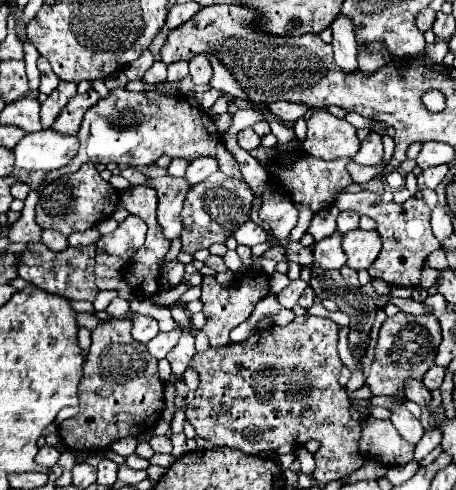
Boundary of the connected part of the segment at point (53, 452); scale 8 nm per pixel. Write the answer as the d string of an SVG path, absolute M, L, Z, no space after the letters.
M43 446L43 448L39 448L39 454L35 456L35 462L41 466L41 468L53 468L55 466L55 462L57 462L57 458L59 458L59 450L55 448L55 446Z

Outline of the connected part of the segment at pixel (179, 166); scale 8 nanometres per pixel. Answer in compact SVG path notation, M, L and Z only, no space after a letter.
M173 159L167 168L167 174L173 177L184 177L189 162L183 159Z

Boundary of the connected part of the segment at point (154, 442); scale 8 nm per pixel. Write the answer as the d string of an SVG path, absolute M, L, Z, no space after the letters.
M151 436L149 444L155 452L171 452L171 440L167 436Z

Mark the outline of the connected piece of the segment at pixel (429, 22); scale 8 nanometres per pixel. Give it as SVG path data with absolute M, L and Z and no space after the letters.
M425 8L425 10L423 10L423 12L419 12L419 16L417 16L417 28L419 28L421 32L431 30L435 16L437 16L437 14L435 14L431 8Z

